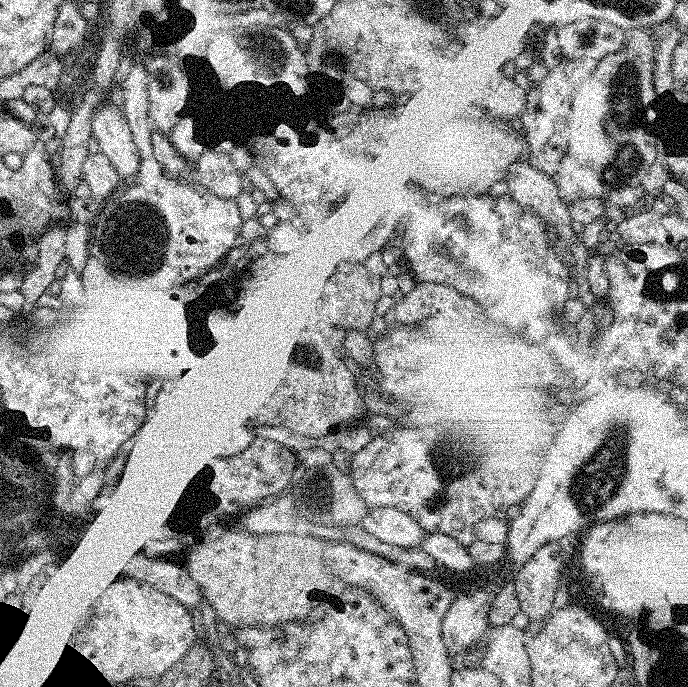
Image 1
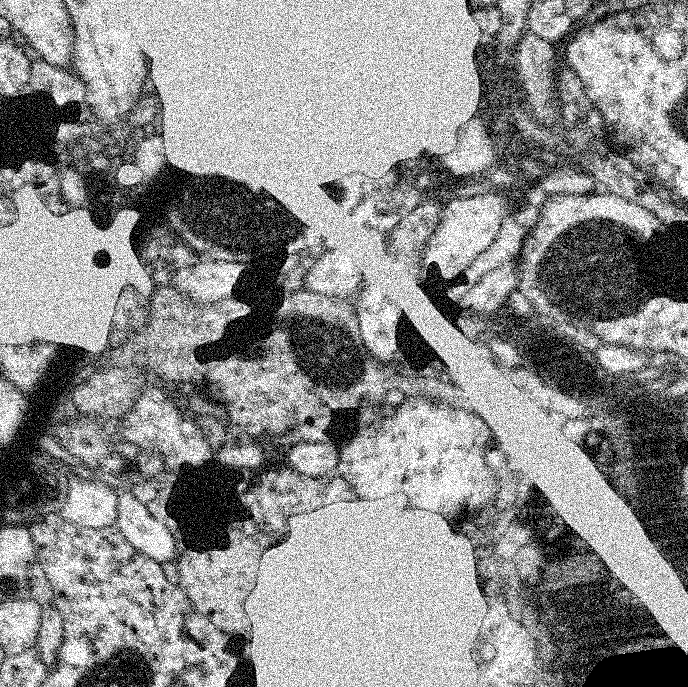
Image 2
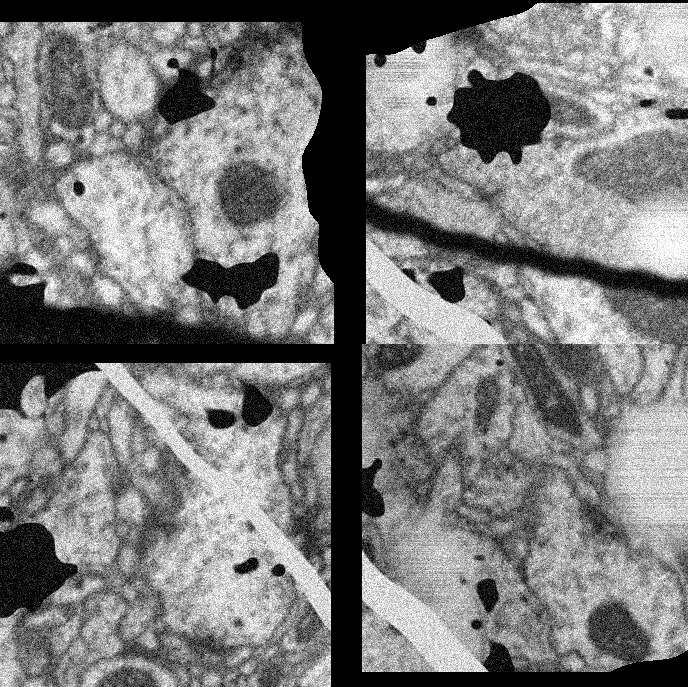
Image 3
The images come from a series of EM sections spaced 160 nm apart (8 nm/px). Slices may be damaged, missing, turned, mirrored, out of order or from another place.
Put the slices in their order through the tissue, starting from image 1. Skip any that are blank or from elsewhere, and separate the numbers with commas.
1, 2, 3

